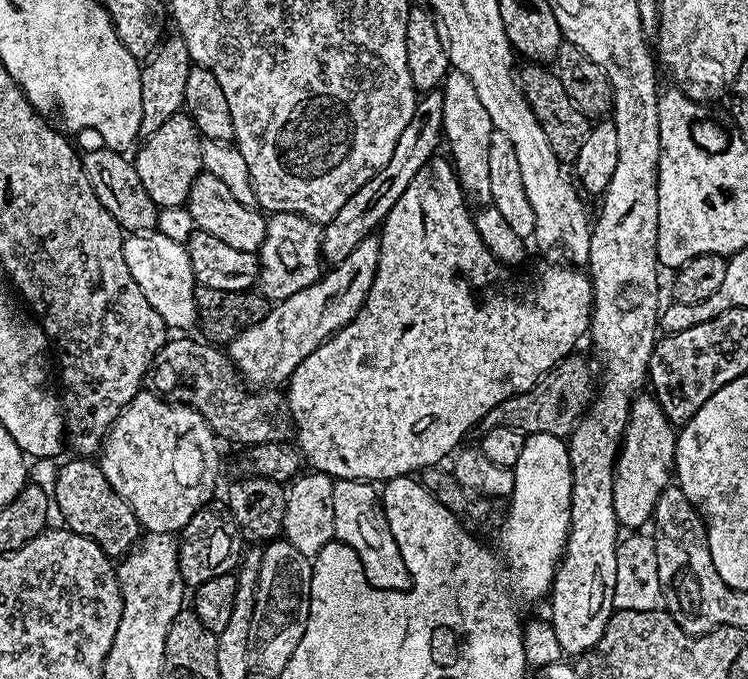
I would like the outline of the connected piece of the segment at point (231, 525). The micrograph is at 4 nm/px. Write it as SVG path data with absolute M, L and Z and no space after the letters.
M209 502L203 505L178 533L180 576L185 585L195 586L202 582L210 582L210 578L218 578L222 574L232 572L242 559L240 527L234 522L227 503L216 503Z

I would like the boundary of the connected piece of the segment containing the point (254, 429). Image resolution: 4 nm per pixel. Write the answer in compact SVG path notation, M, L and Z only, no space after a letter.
M175 338L165 340L150 369L151 391L173 402L186 404L196 412L200 412L202 418L221 441L229 440L232 444L242 444L242 447L249 448L256 444L276 440L279 437L278 432L282 422L284 420L286 422L288 418L285 395L276 388L246 389L252 392L243 391L239 387L240 384L242 385L239 373L231 360L228 359L227 351L200 338L197 340L175 340Z

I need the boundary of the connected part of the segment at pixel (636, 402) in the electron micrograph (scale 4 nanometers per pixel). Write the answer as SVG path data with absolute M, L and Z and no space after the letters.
M640 394L633 399L614 478L614 514L625 529L643 529L643 524L653 519L658 498L674 476L677 435L677 429L668 421L655 396Z

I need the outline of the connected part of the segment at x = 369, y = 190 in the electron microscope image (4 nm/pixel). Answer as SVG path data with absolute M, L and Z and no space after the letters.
M442 91L423 93L417 99L416 109L406 130L402 130L402 135L394 146L394 154L390 154L390 162L386 162L386 166L382 166L382 170L378 170L378 174L374 174L374 178L370 178L366 186L358 189L348 199L346 206L342 206L342 210L338 210L338 214L334 214L334 218L323 225L320 234L320 255L327 263L329 260L329 265L335 266L350 258L358 242L362 242L362 238L373 235L379 229L390 210L394 210L394 202L398 202L406 186L410 186L414 174L418 174L418 170L422 170L422 166L426 166L426 162L437 155L439 148L436 147L442 144L443 130Z

